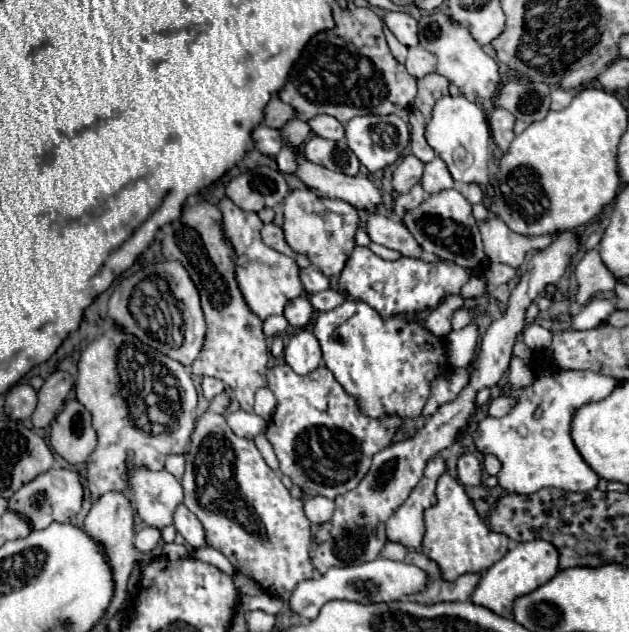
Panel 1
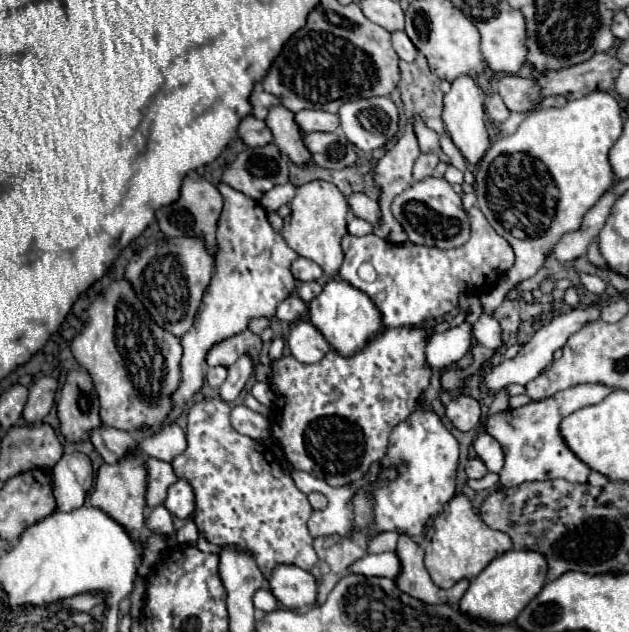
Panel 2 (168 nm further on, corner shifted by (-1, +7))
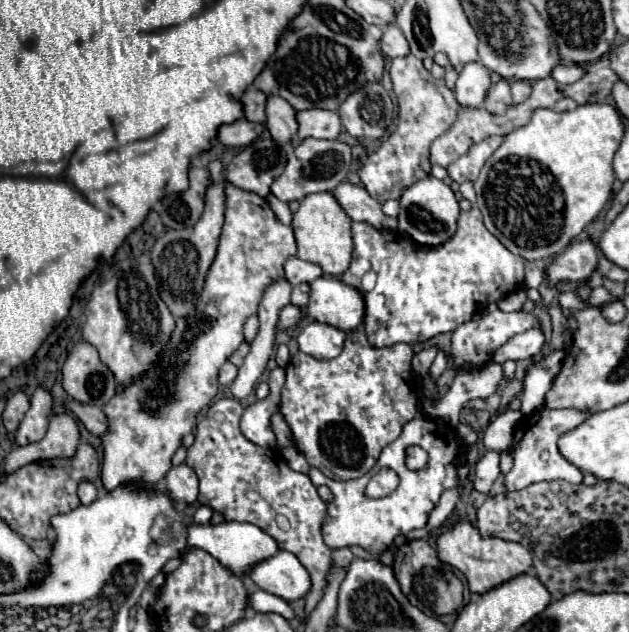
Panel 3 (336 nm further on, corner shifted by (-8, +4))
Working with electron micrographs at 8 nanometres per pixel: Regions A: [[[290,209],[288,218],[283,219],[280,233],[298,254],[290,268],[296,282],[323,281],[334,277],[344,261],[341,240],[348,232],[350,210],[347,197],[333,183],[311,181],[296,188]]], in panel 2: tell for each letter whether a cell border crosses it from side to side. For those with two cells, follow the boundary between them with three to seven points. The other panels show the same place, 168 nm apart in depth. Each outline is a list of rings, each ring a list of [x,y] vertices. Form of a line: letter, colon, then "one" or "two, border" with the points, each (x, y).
A: two, border (298, 256), (310, 258), (323, 271), (325, 277)

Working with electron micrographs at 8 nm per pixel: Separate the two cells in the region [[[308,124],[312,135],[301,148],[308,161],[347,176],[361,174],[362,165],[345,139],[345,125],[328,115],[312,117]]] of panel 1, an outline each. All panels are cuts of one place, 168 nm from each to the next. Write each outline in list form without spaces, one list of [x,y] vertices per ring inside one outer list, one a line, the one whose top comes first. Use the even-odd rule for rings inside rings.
[[[320,115],[312,117],[308,121],[312,134],[320,136],[325,140],[333,140],[334,142],[345,141],[345,125],[336,118],[328,115]]]
[[[311,135],[303,143],[301,151],[313,164],[323,166],[334,172],[356,176],[361,174],[363,168],[356,154],[350,150],[347,141],[334,142],[325,140],[320,136]]]

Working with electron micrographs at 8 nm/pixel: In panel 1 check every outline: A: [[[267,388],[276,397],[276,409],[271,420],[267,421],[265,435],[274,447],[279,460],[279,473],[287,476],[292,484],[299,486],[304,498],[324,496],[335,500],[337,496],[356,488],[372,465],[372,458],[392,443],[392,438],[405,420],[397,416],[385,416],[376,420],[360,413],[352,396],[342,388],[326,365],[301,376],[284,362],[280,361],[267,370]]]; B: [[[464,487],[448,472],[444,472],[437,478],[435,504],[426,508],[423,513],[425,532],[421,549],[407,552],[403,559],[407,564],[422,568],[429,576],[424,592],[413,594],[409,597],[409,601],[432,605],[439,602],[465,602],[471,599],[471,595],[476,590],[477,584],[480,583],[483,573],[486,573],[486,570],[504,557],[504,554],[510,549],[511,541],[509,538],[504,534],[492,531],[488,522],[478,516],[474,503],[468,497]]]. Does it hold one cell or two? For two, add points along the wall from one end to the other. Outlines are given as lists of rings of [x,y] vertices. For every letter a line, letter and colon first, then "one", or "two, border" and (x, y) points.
A: one
B: two, border (420, 550), (437, 564), (441, 574), (448, 580), (466, 571), (482, 573)

